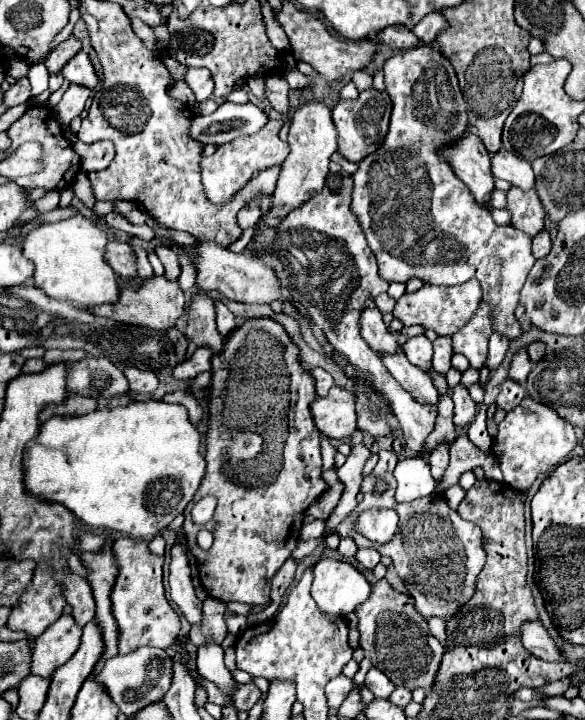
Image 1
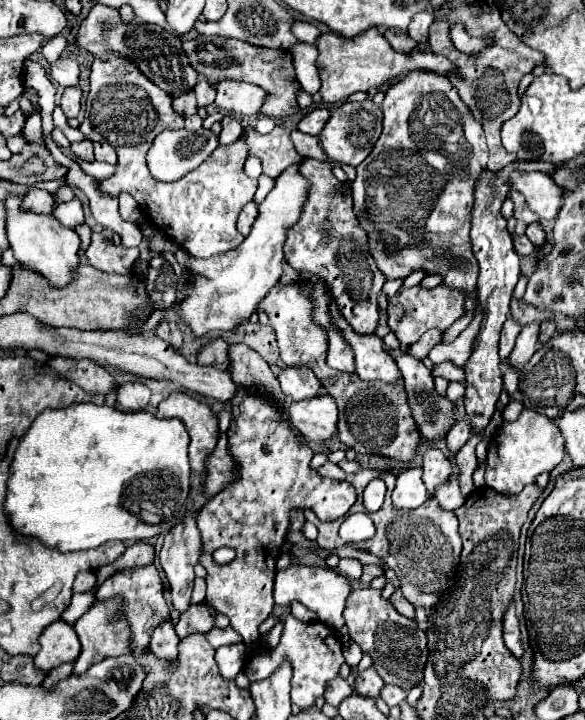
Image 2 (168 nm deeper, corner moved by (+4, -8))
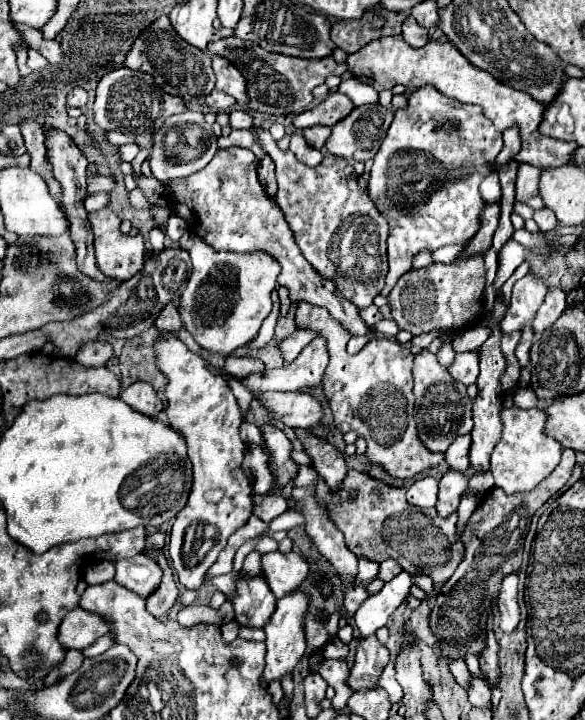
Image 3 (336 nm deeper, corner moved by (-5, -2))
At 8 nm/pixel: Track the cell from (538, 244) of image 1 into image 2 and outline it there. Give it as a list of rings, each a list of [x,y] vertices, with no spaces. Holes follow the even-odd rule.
[[[536,222],[536,224],[530,224],[528,230],[526,230],[526,236],[530,238],[530,242],[536,246],[536,248],[542,248],[546,244],[546,232],[542,230],[542,226]]]

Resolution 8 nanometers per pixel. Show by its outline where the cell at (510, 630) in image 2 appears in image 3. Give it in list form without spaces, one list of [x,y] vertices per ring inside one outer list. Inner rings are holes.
[[[507,574],[501,582],[501,592],[497,598],[501,614],[501,630],[511,634],[519,624],[519,606],[517,606],[517,574]]]

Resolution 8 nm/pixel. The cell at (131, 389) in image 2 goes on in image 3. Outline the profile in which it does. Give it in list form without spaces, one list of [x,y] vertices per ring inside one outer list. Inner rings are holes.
[[[135,382],[129,388],[125,388],[119,394],[119,400],[129,404],[133,410],[145,414],[145,416],[157,416],[163,410],[163,402],[159,400],[157,392],[147,382]]]

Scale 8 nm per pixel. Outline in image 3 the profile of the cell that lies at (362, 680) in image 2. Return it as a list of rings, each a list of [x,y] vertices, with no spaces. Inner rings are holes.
[[[375,634],[361,638],[355,652],[355,664],[347,678],[349,688],[353,692],[375,688],[377,678],[381,676],[381,670],[387,666],[387,662],[389,662],[389,650],[375,638]]]

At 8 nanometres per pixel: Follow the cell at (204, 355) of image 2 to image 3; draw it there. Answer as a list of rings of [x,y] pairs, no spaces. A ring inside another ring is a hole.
[[[229,356],[225,368],[227,368],[231,374],[235,374],[235,376],[245,378],[245,376],[249,376],[249,374],[263,372],[263,370],[265,370],[265,364],[263,364],[259,358],[255,358],[255,356],[243,356],[243,358]]]

